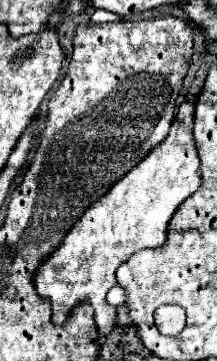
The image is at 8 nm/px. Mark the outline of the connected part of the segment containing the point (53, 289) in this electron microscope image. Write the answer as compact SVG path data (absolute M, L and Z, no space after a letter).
M182 102L164 142L158 144L158 148L154 148L136 168L132 168L128 176L124 176L116 186L112 186L108 194L96 200L96 204L92 204L92 208L88 208L88 212L84 212L84 216L80 216L80 220L72 226L68 236L64 236L60 246L40 264L40 268L34 274L34 288L38 296L50 300L54 324L64 324L78 304L88 302L92 304L94 310L94 320L100 332L100 344L118 326L116 306L110 306L106 302L106 292L112 286L116 286L116 276L114 276L116 268L138 250L162 246L166 240L166 230L172 214L190 194L194 194L200 188L200 162L192 140L192 120L194 120L194 102Z

